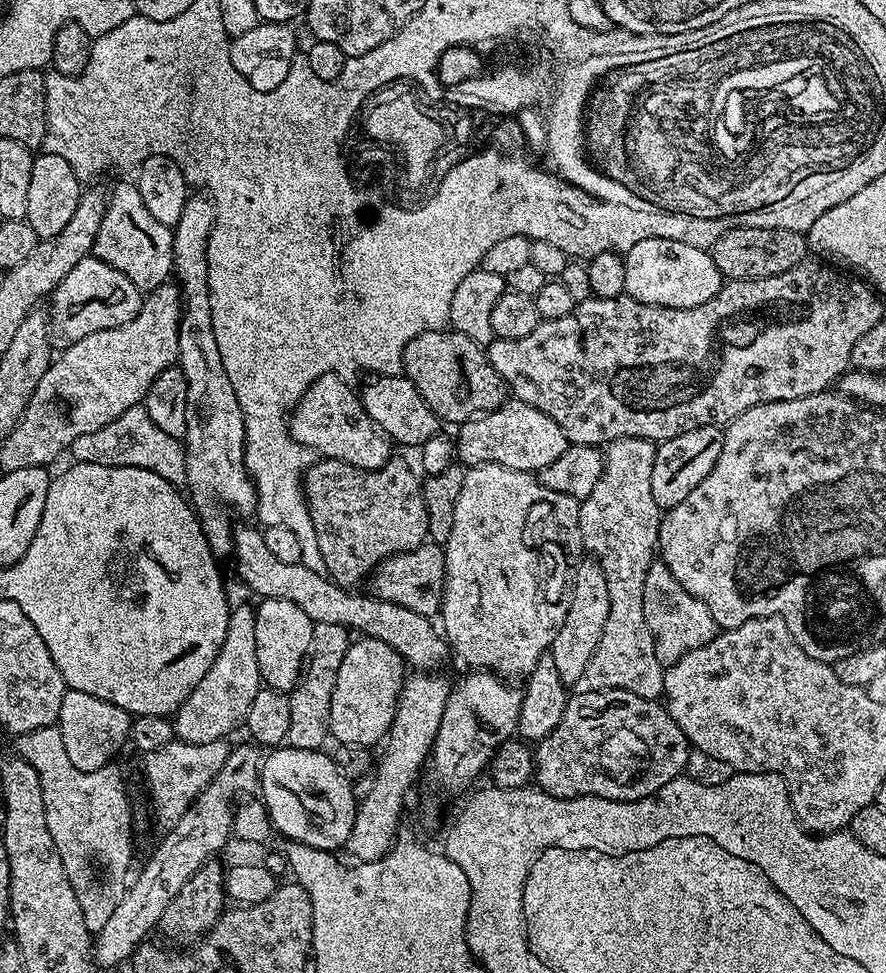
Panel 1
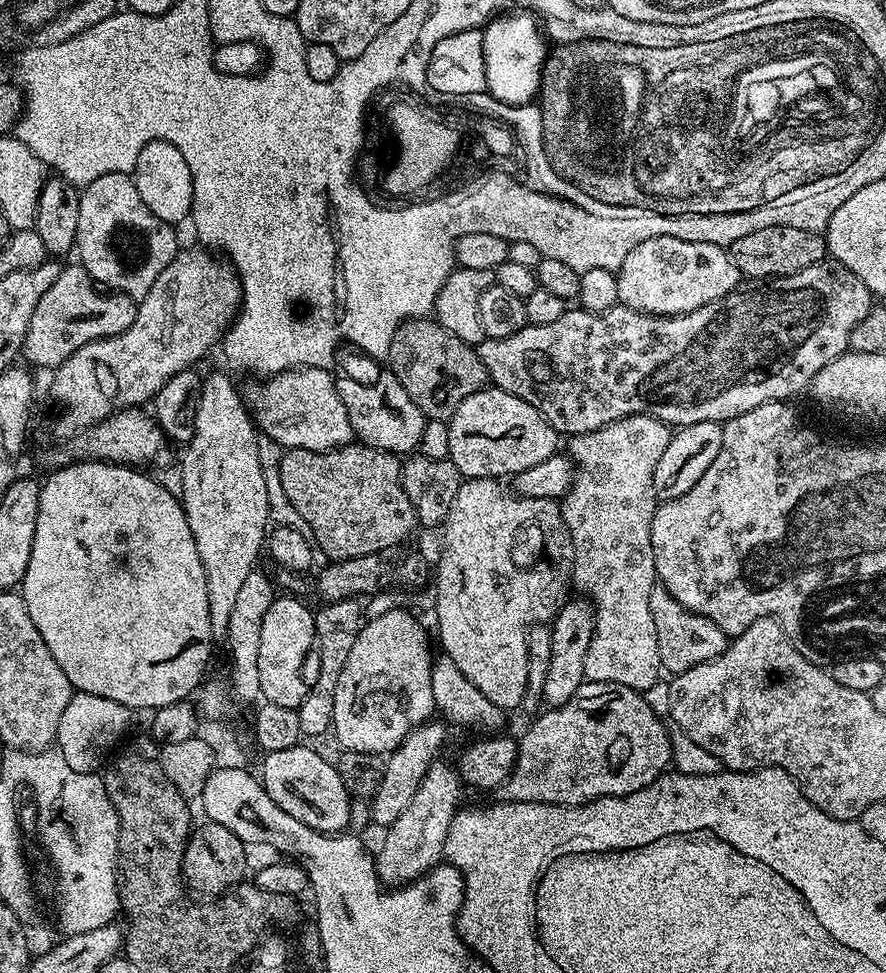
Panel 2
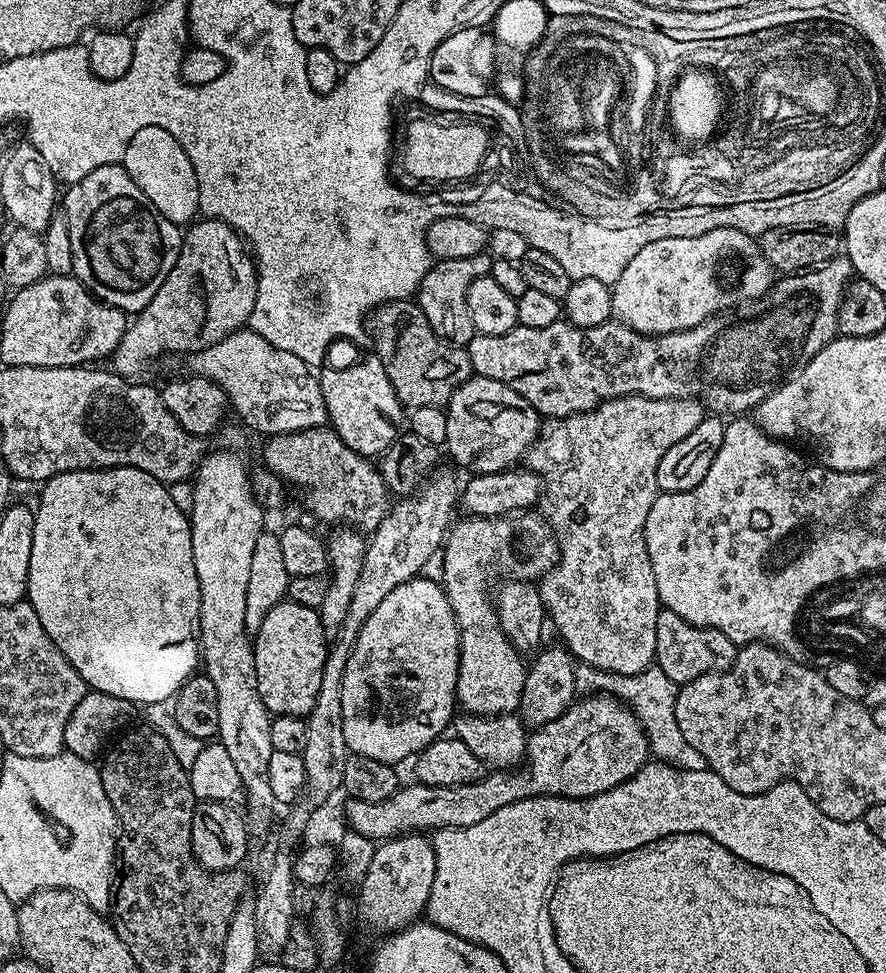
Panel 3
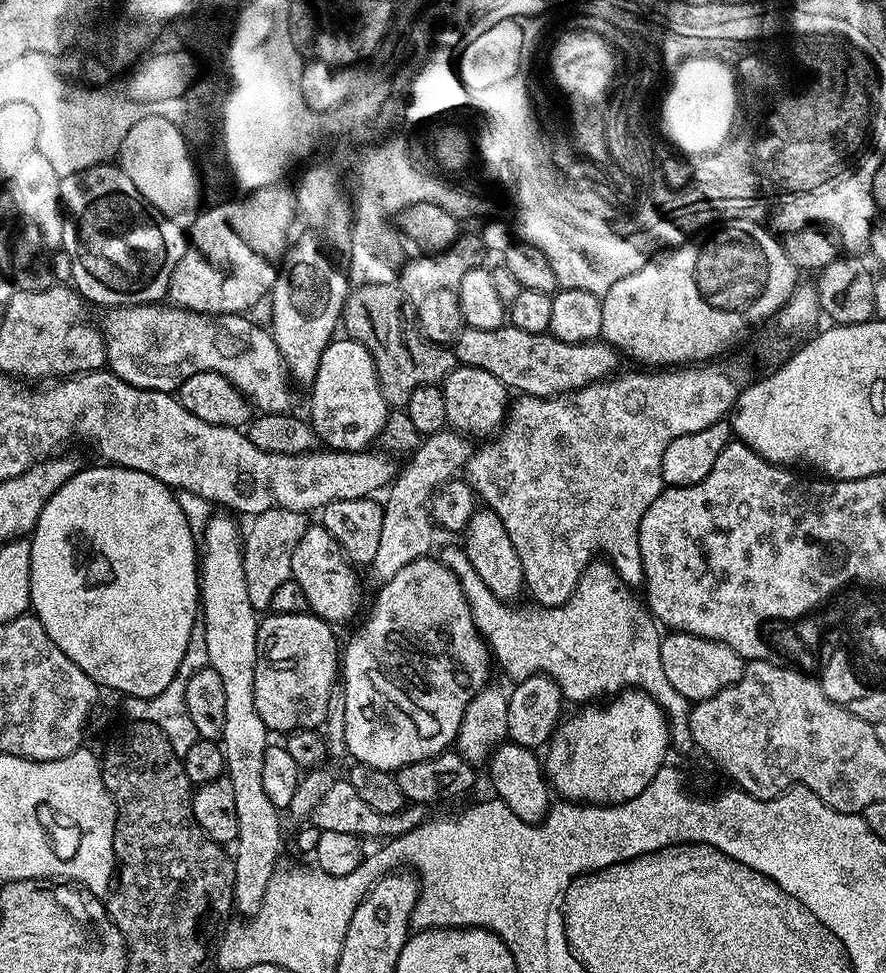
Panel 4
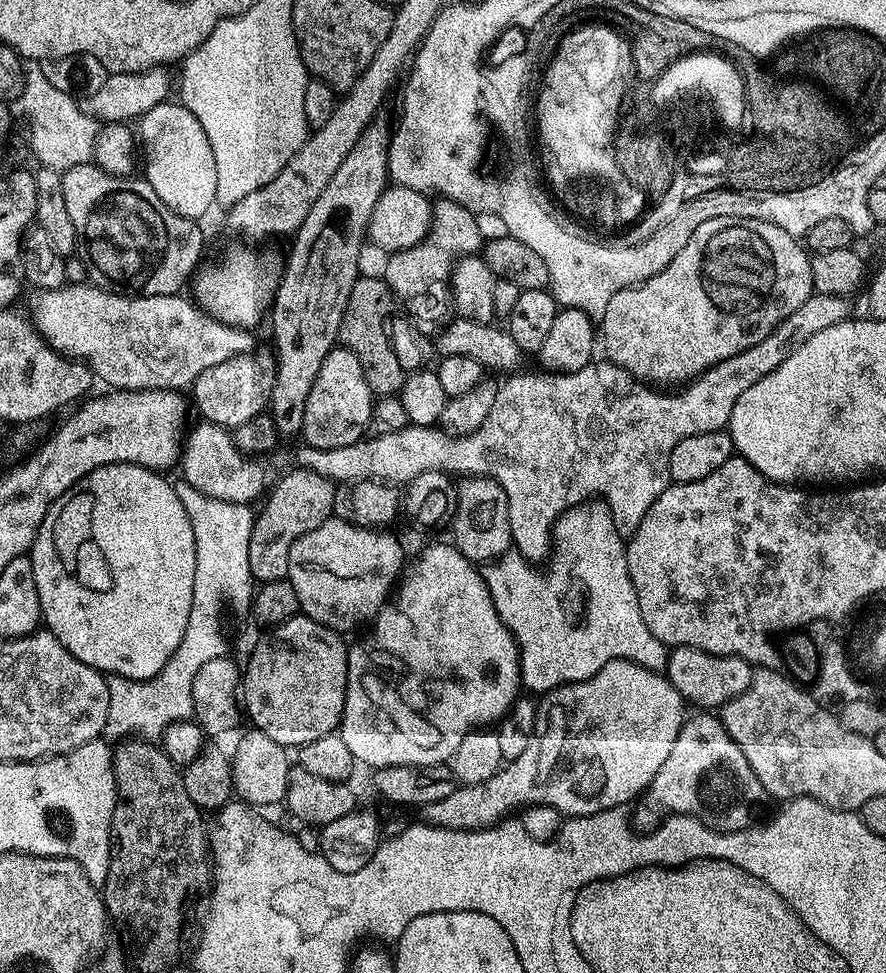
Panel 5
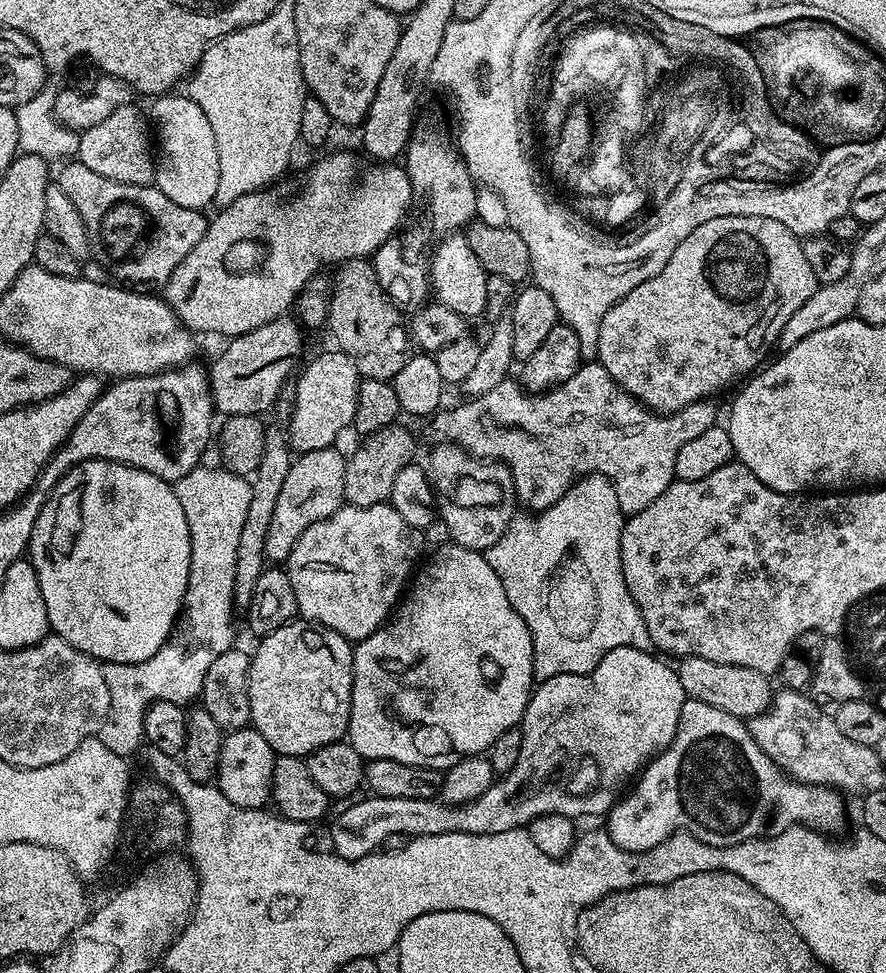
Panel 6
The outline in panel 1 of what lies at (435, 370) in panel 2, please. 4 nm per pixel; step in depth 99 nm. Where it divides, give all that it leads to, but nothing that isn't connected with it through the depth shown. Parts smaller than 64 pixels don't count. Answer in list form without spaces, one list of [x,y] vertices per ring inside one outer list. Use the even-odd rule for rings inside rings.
[[[441,330],[415,336],[404,351],[402,372],[445,425],[465,424],[485,412],[493,412],[506,400],[506,385],[490,366],[487,351],[461,332]]]

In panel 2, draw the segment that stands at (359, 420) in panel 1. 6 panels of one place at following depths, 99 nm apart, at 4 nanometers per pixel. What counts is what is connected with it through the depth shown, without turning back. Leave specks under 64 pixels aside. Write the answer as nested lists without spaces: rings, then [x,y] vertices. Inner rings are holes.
[[[297,368],[279,372],[276,376],[269,376],[260,382],[260,385],[246,396],[248,410],[257,429],[284,450],[301,448],[315,452],[329,452],[331,448],[343,448],[344,445],[353,443],[354,433],[350,426],[350,414],[346,414],[346,406],[338,394],[336,380],[332,374],[326,368]]]

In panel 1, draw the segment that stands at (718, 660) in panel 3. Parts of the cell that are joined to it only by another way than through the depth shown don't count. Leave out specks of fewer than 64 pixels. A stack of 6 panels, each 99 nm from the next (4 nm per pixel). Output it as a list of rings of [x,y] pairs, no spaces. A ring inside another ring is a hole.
[[[654,562],[646,570],[646,586],[642,586],[642,610],[646,614],[646,626],[650,626],[650,634],[654,638],[654,654],[658,654],[661,666],[678,662],[682,654],[688,654],[698,646],[706,646],[706,642],[713,640],[718,631],[714,614],[710,614],[706,602],[698,602],[694,594],[687,592],[678,583],[678,578],[670,574],[670,566],[663,562]]]

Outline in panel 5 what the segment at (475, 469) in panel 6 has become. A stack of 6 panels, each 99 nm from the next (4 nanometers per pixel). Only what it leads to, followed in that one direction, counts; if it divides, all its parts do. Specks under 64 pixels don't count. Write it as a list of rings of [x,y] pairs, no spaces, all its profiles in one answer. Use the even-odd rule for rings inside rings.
[[[466,476],[459,481],[456,498],[456,519],[450,525],[456,531],[454,546],[473,564],[483,566],[495,562],[513,547],[510,534],[510,510],[506,490],[489,476]]]

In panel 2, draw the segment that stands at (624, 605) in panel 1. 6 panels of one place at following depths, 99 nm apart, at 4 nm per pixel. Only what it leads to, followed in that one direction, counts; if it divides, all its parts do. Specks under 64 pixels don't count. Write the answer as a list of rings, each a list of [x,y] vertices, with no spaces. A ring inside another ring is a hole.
[[[627,416],[618,422],[610,422],[593,432],[578,434],[567,441],[567,455],[571,456],[576,470],[576,476],[572,480],[572,488],[559,501],[560,513],[570,530],[570,538],[574,546],[574,558],[572,559],[571,587],[576,588],[581,597],[587,598],[592,607],[596,610],[596,625],[592,634],[590,648],[586,650],[586,666],[584,667],[584,679],[594,682],[618,682],[622,686],[630,686],[636,692],[647,693],[650,686],[654,686],[661,679],[662,669],[658,658],[658,634],[654,634],[654,617],[650,614],[650,590],[658,582],[656,579],[656,567],[654,566],[654,550],[650,542],[650,526],[656,513],[657,499],[654,490],[654,469],[658,467],[658,458],[662,458],[662,453],[666,451],[666,446],[670,446],[670,438],[673,429],[667,424],[663,424],[658,418],[653,416]]]

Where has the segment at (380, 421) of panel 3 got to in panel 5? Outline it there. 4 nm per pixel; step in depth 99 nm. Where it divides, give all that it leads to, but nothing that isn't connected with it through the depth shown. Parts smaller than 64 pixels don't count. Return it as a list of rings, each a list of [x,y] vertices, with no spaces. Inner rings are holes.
[[[337,346],[326,354],[326,362],[322,362],[322,370],[318,370],[318,378],[314,378],[314,390],[310,390],[310,399],[306,401],[306,418],[302,440],[307,447],[330,450],[338,446],[350,446],[354,442],[365,439],[368,423],[372,417],[374,393],[366,382],[366,374],[351,350]]]

